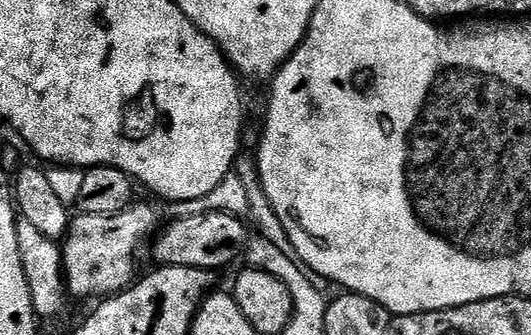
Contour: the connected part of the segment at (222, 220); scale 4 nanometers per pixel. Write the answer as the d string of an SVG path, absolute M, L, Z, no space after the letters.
M209 210L187 214L158 231L154 239L156 263L159 266L196 266L199 270L218 272L222 266L244 257L249 231L243 227L242 217L226 214L224 210Z

